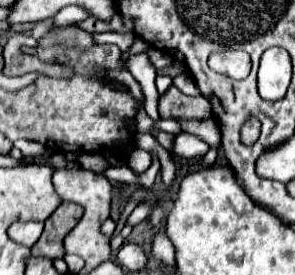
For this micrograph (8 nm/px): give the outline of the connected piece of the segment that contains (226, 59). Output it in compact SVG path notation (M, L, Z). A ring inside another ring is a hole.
M217 51L209 57L209 67L215 69L219 75L227 75L231 79L245 79L251 71L251 59L245 55L245 51Z

